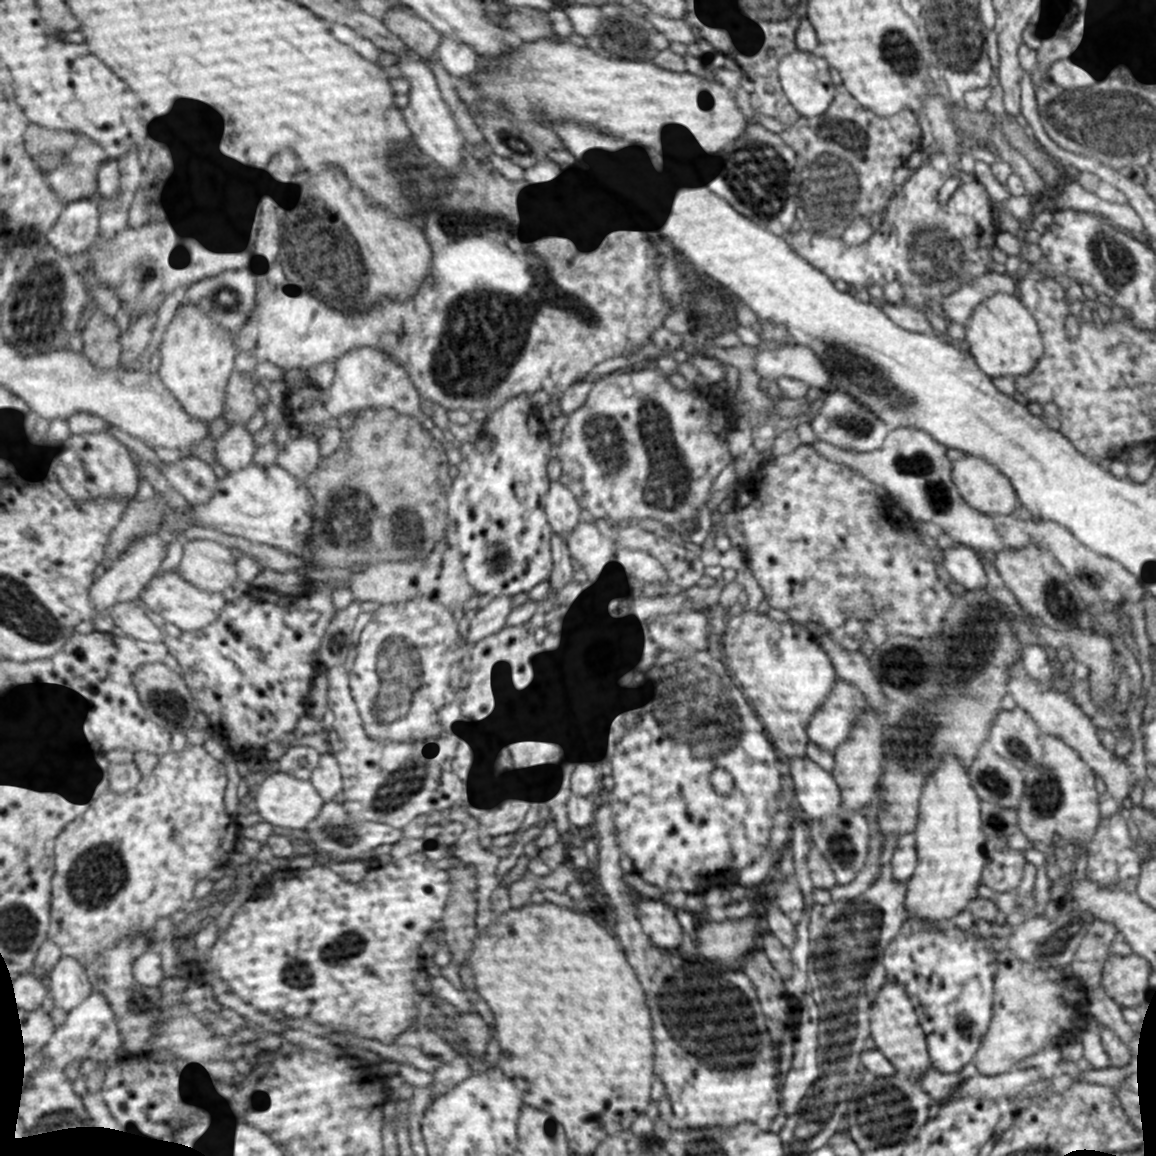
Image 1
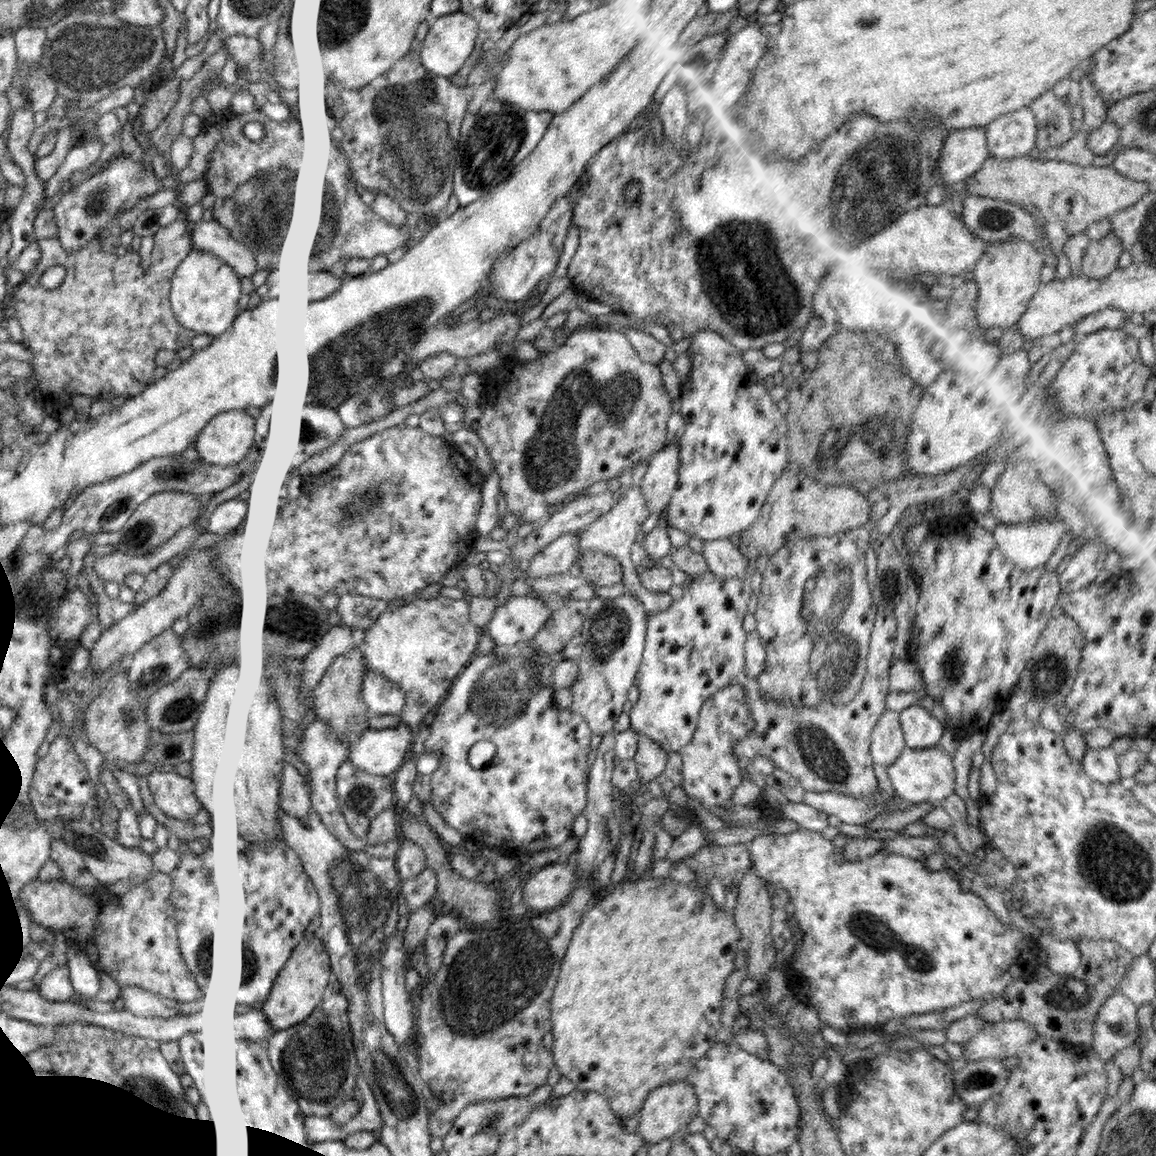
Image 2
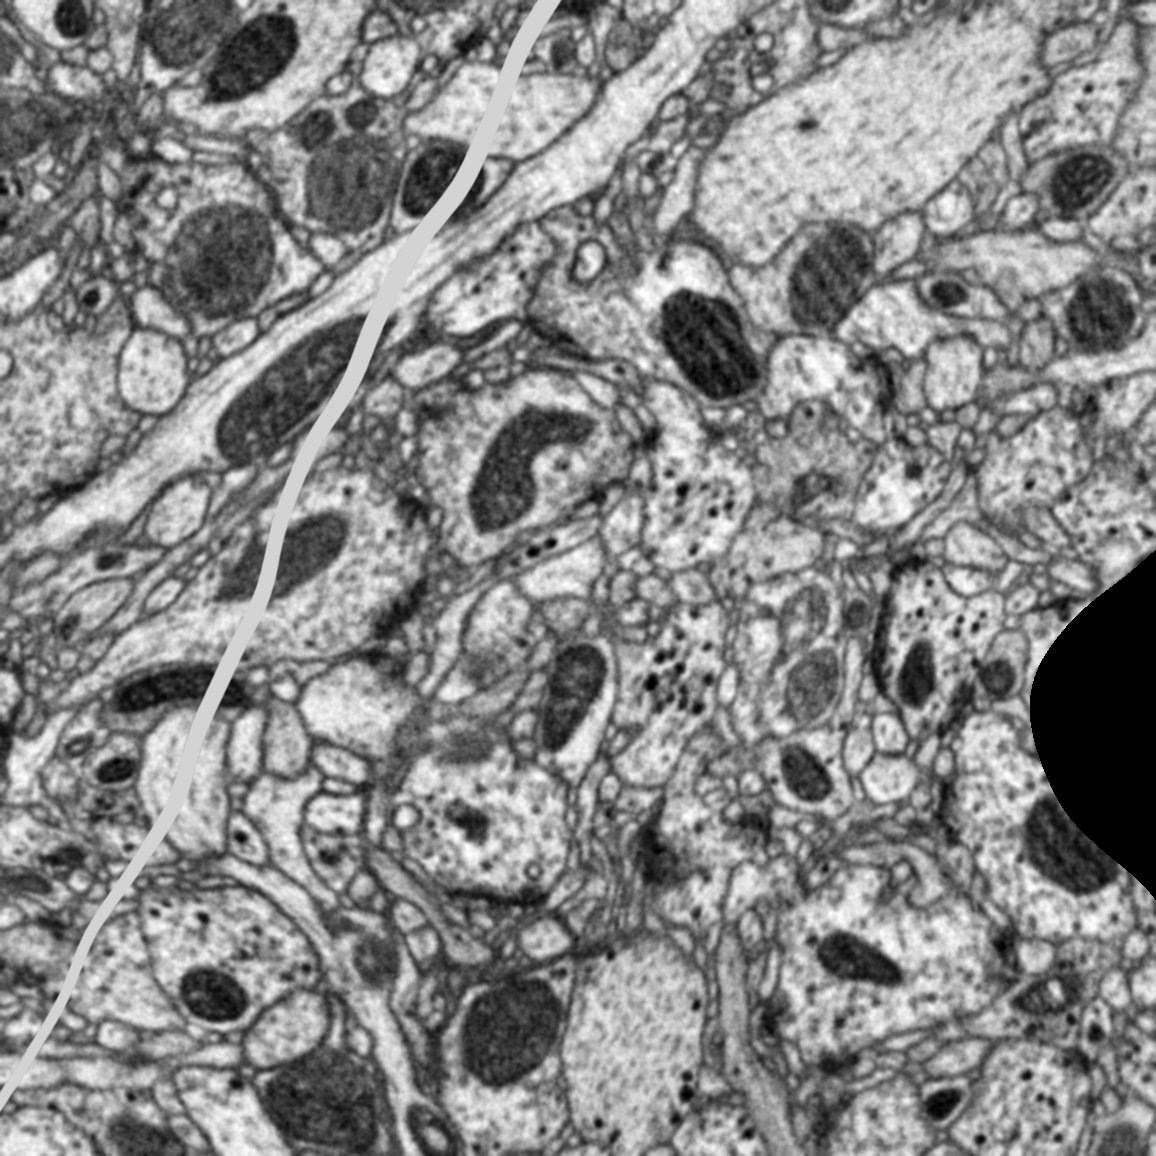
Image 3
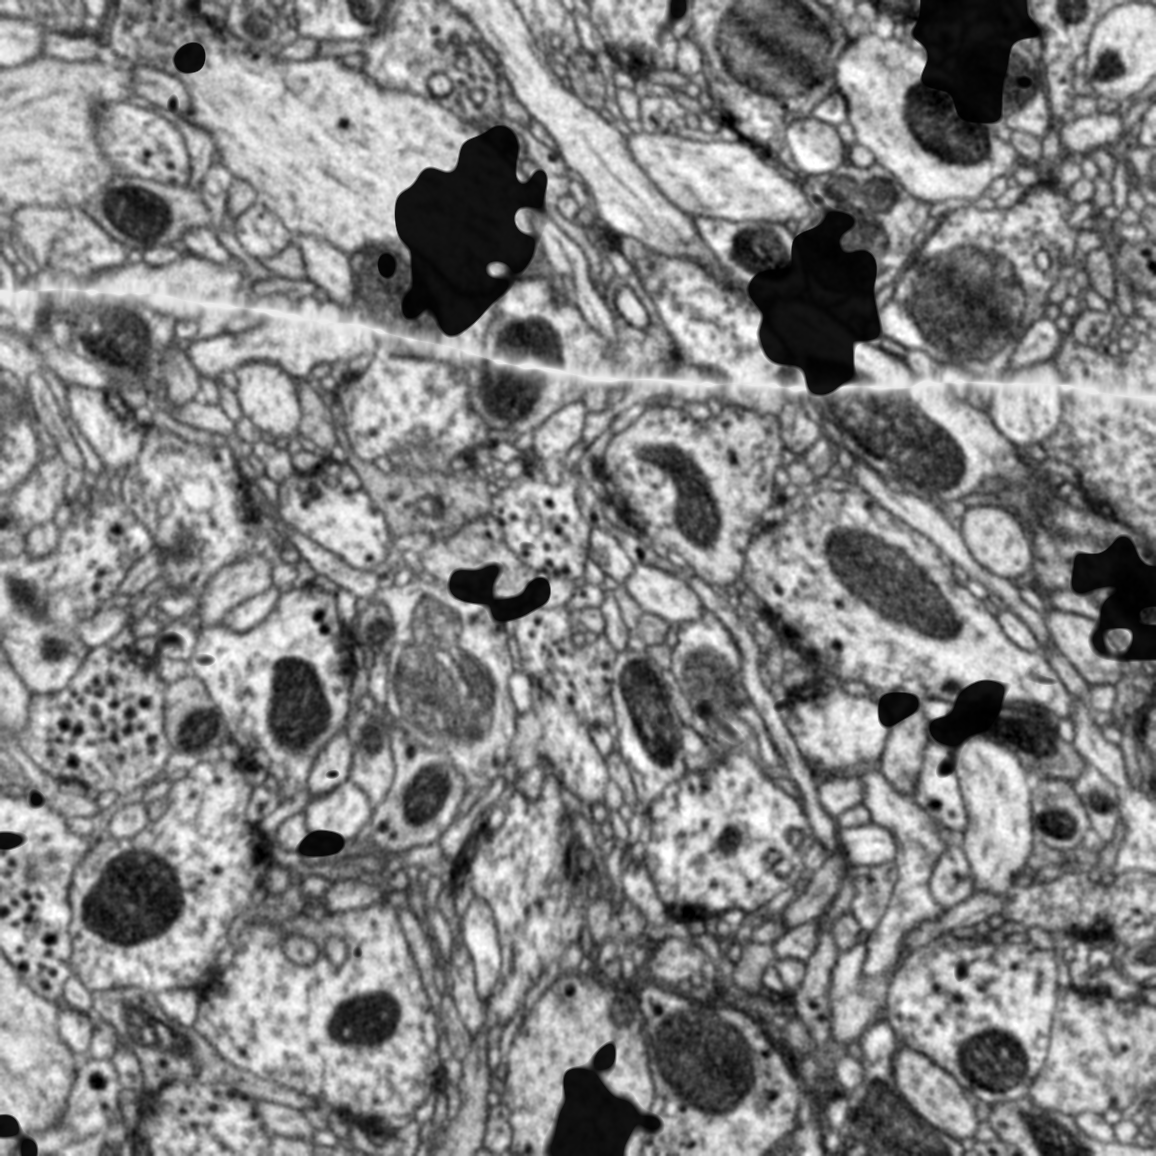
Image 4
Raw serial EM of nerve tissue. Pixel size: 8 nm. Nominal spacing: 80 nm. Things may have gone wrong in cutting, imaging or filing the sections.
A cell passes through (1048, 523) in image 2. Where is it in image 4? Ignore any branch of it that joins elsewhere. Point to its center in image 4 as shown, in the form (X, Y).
(247, 615)

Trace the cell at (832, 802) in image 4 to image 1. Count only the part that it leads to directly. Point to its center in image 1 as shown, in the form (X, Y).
(830, 725)

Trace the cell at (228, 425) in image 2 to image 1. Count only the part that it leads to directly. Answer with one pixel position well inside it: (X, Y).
(983, 487)

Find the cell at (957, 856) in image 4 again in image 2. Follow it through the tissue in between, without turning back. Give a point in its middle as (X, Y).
(294, 799)

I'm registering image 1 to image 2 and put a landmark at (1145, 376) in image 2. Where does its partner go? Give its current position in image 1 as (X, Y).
(56, 482)

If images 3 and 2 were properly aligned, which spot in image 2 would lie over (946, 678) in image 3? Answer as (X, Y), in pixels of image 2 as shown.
(990, 672)

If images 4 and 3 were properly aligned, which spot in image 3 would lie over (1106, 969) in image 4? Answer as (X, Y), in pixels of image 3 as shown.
(69, 893)

